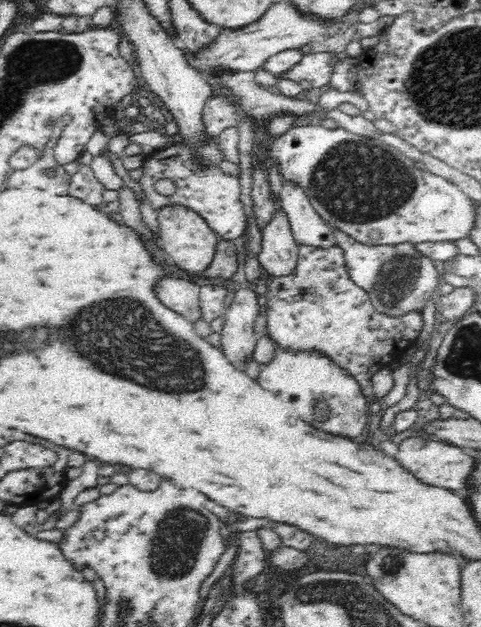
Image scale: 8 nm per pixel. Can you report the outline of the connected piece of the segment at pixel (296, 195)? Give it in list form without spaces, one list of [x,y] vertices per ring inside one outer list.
[[[285,180],[280,190],[279,203],[288,214],[290,225],[297,244],[310,244],[326,248],[336,244],[334,232],[316,208],[311,204],[308,194],[298,182]]]

